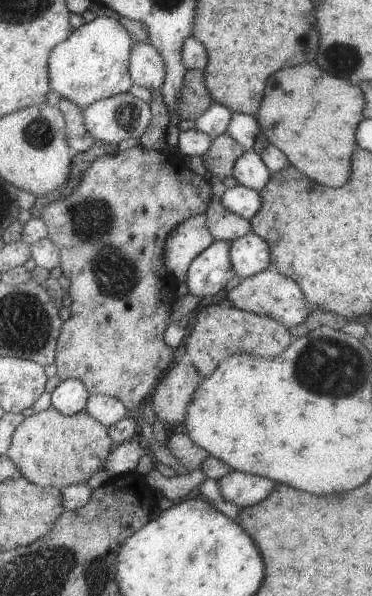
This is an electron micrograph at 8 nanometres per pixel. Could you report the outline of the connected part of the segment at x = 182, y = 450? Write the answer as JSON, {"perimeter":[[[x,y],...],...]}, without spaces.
{"perimeter":[[[177,429],[171,436],[168,448],[188,472],[200,469],[202,463],[211,455],[183,429]]]}

